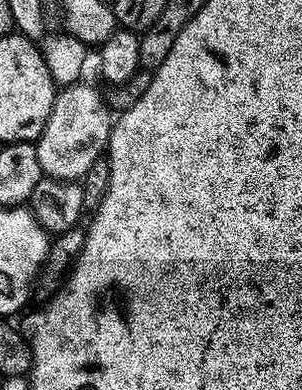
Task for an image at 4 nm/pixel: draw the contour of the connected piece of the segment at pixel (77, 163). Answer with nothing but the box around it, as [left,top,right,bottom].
[37,82,114,181]

